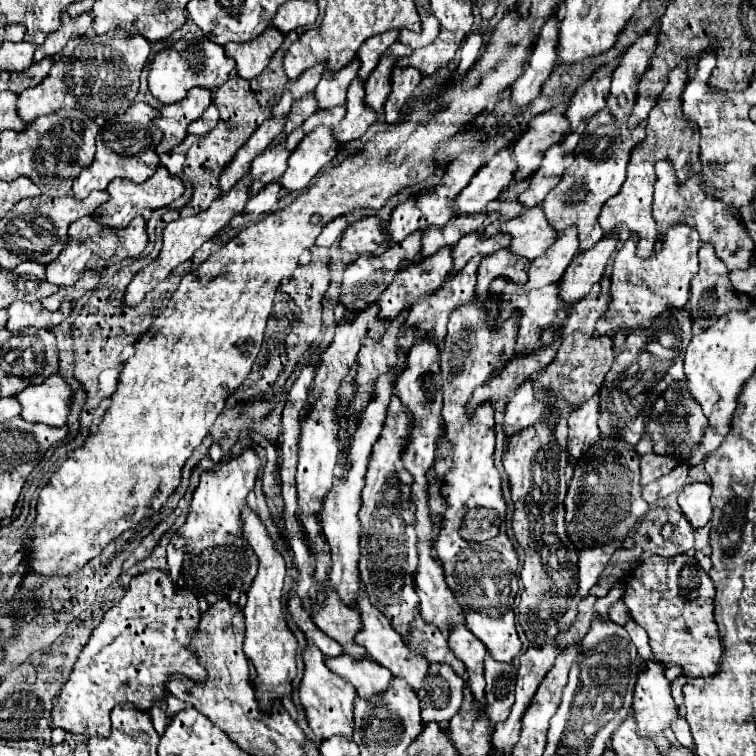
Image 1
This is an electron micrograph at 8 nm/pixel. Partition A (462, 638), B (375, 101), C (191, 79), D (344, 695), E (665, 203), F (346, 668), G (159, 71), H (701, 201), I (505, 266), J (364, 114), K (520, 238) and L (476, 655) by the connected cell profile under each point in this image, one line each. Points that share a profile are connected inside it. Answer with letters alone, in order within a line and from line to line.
A L
B
C G
D
E H
F
I
J
K

